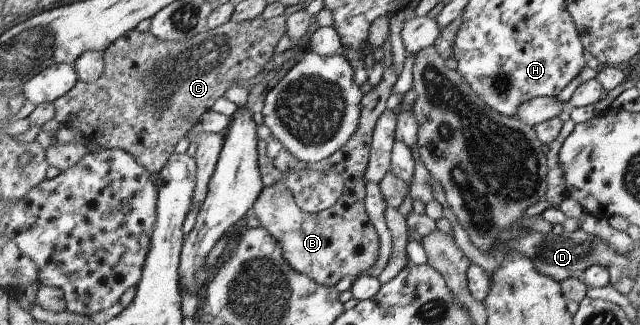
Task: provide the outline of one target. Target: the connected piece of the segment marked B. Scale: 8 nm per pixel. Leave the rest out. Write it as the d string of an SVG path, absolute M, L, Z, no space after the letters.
M390 66L384 71L381 81L369 91L365 97L362 98L362 117L361 123L358 126L356 133L342 147L341 150L335 151L330 158L322 159L321 162L308 164L297 159L277 138L271 137L264 143L264 147L267 151L267 156L271 159L271 163L275 166L277 171L281 173L303 171L304 168L310 168L315 171L333 170L339 173L343 177L344 190L341 197L326 210L319 213L308 213L303 211L296 203L294 195L291 193L291 189L285 185L273 185L266 186L262 191L261 197L255 202L251 212L261 221L261 225L267 231L274 236L278 241L279 247L282 248L287 263L291 265L291 269L297 271L297 273L305 273L315 279L315 283L321 283L323 285L335 286L337 281L341 277L357 276L360 273L366 273L371 267L375 267L377 259L379 259L380 239L367 215L365 207L366 189L363 179L363 173L367 169L369 161L369 152L371 149L372 135L374 125L385 109L385 102L392 94L393 85L397 81L398 74L393 71L393 66Z

